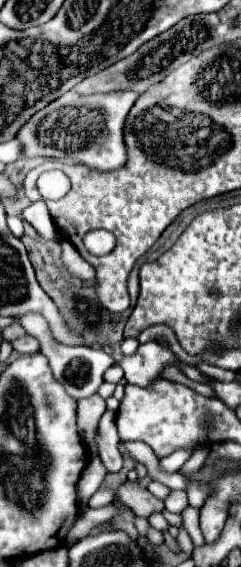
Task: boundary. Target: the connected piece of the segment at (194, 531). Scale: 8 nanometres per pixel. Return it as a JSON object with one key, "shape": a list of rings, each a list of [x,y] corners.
{"shape":[[[185,508],[185,512],[181,514],[183,516],[183,524],[185,524],[185,530],[189,532],[191,540],[195,546],[201,546],[205,544],[203,540],[203,534],[201,534],[201,528],[199,528],[199,510],[197,508]]]}

